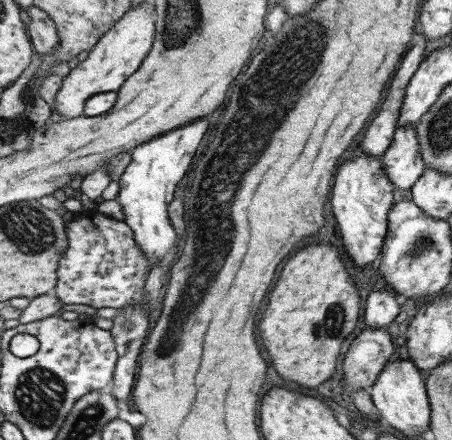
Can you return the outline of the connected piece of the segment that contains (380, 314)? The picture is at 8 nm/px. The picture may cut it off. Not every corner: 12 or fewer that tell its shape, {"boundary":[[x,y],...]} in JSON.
{"boundary":[[390,289],[370,292],[366,328],[386,328],[400,313]]}

